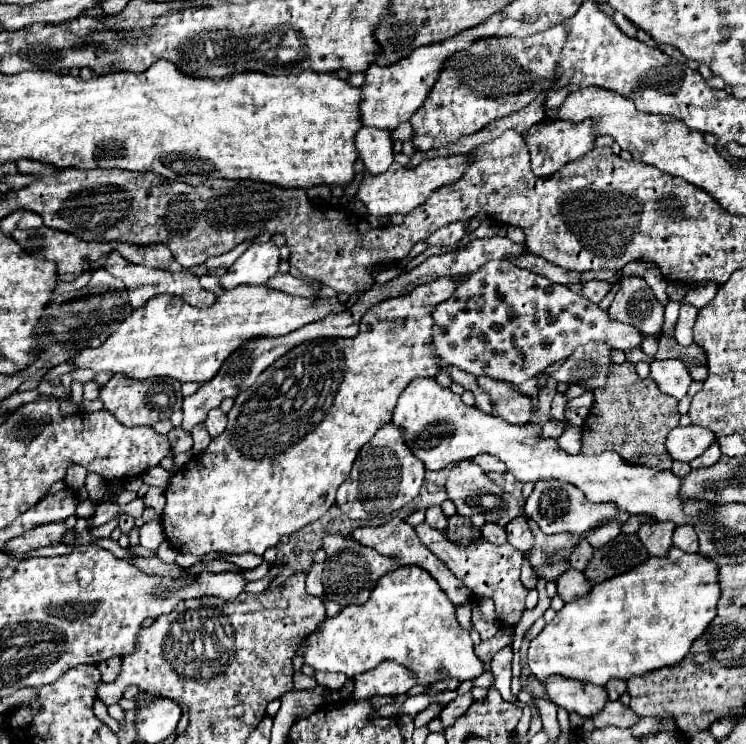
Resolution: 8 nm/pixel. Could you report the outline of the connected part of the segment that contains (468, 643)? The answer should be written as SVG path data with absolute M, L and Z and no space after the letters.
M402 565L392 573L384 575L366 603L348 605L340 615L326 619L322 625L322 631L308 635L302 641L300 649L304 651L304 663L308 663L312 669L338 671L338 673L344 673L346 677L356 677L364 671L370 671L382 659L396 659L398 663L404 663L404 667L416 671L416 675L424 685L434 683L440 667L444 667L450 677L458 677L460 681L468 681L484 673L482 661L474 655L470 633L462 629L456 619L454 603L440 589L434 577L426 569L416 565Z

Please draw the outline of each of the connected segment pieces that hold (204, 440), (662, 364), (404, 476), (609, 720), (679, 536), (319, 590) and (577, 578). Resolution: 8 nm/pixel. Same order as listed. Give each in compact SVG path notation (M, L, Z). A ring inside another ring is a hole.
M204 425L194 427L192 429L192 437L194 437L194 447L192 447L192 453L194 455L198 455L200 451L204 451L210 445L210 441L212 441L212 437L208 435L208 431L206 431Z
M668 359L668 361L652 361L652 379L664 391L666 395L672 395L674 399L682 399L692 383L692 377L686 369L686 365L678 359Z
M386 423L378 429L370 443L366 443L352 467L350 477L338 487L336 505L350 517L350 519L378 519L386 517L404 505L408 505L422 487L424 481L424 465L416 459L408 447L404 447L400 439L400 429L394 423Z
M608 701L604 711L600 711L600 715L594 715L592 719L596 727L632 727L640 717L628 705L622 705L620 701Z
M680 525L674 531L674 545L686 553L698 553L698 537L692 525Z
M314 563L314 565L312 565L312 571L310 571L308 577L306 577L306 591L308 591L310 595L316 595L316 597L322 597L322 595L324 595L322 571L324 571L324 567L322 567L320 563Z
M576 569L566 571L556 583L558 583L558 595L560 595L566 603L588 595L590 589L592 589L592 583L586 579L586 575L580 573L580 571L576 571Z

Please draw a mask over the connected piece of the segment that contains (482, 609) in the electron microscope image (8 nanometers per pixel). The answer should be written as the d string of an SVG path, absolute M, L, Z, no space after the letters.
M482 597L480 601L476 601L472 605L472 621L474 621L474 629L480 633L482 639L490 639L500 631L500 623L496 619L496 613L492 613L494 609L494 601L490 601L488 597Z

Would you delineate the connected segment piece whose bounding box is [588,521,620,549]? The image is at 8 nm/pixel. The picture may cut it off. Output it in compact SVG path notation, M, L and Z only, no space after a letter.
M606 523L606 525L602 525L602 527L598 527L596 531L592 531L590 533L590 537L588 537L588 543L592 545L592 547L602 547L602 545L606 545L608 541L612 541L616 535L620 533L620 525L618 523Z

